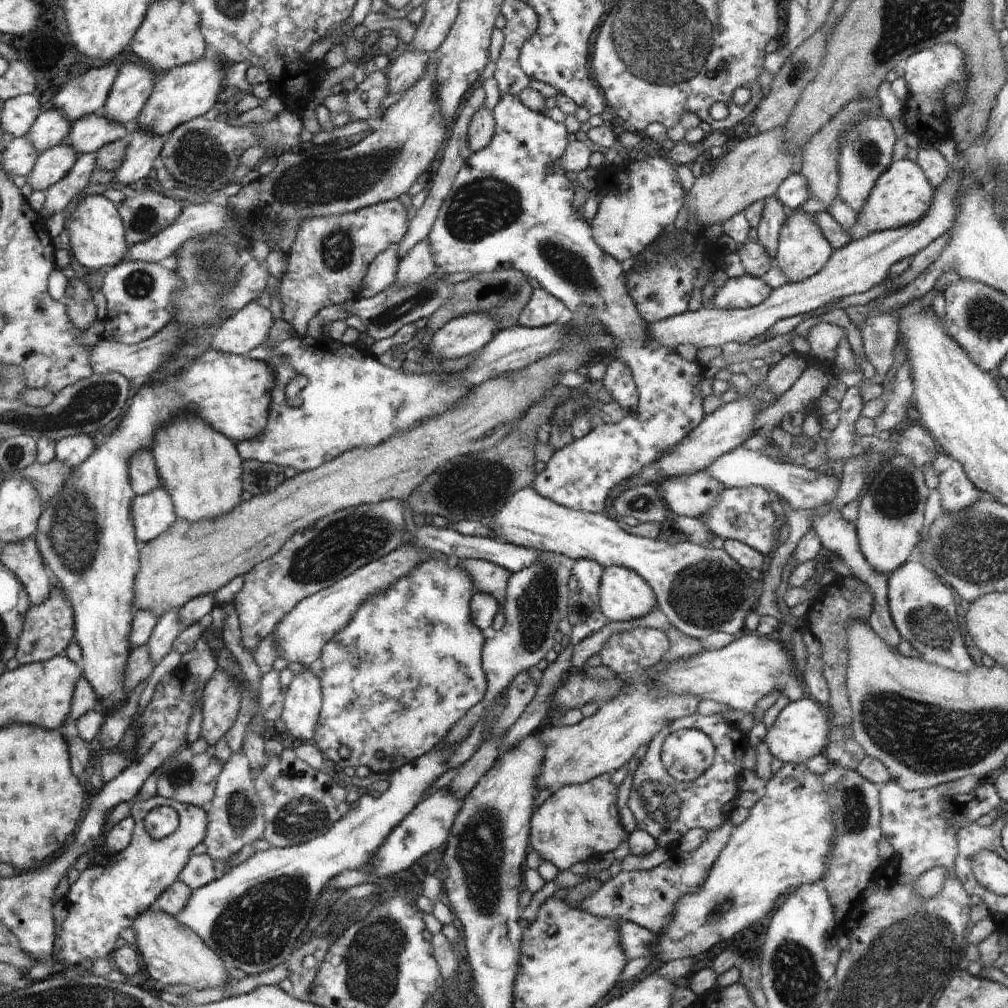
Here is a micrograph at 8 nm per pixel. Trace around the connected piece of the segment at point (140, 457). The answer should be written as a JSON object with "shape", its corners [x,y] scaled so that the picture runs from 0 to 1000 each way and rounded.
{"shape":[[[137,446],[127,458],[127,472],[134,491],[149,490],[153,484],[159,483],[159,472],[150,448]]]}

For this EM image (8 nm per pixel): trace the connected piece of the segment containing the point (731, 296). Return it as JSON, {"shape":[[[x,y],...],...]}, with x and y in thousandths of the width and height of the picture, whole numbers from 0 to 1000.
{"shape":[[[743,273],[722,276],[709,290],[704,303],[718,308],[742,307],[759,300],[766,290],[756,276]]]}

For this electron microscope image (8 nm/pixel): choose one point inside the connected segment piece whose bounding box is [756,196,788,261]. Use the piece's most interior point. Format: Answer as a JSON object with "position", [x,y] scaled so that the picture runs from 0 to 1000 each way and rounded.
{"position":[768,213]}

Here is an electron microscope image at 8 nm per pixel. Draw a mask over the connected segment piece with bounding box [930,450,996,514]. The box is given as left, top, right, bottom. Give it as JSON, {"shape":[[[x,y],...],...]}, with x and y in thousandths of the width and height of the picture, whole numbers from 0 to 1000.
{"shape":[[[934,446],[927,452],[924,464],[931,470],[931,483],[929,484],[935,496],[935,507],[938,510],[948,510],[952,506],[962,504],[972,494],[988,498],[988,494],[967,484],[958,474],[952,458],[946,456]]]}

